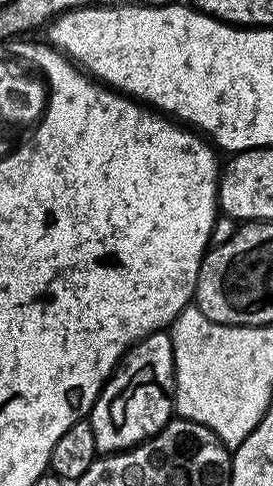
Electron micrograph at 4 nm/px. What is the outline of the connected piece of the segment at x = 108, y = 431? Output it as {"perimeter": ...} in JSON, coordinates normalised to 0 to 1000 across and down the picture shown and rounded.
{"perimeter":[[[615,683],[557,685],[505,702],[418,759],[370,811],[319,852],[319,864],[348,887],[348,920],[359,934],[447,932],[454,924],[487,924],[513,907],[586,887],[641,850],[641,770],[634,763],[634,698]]]}

